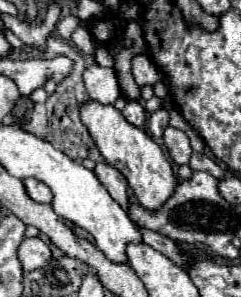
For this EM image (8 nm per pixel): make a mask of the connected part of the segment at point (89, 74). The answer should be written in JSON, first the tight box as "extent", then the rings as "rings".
{"extent":[84,63,120,104],"rings":[[[97,63],[88,66],[84,72],[84,84],[88,96],[102,104],[112,104],[116,98],[120,98],[120,86],[114,68],[102,67]]]}

